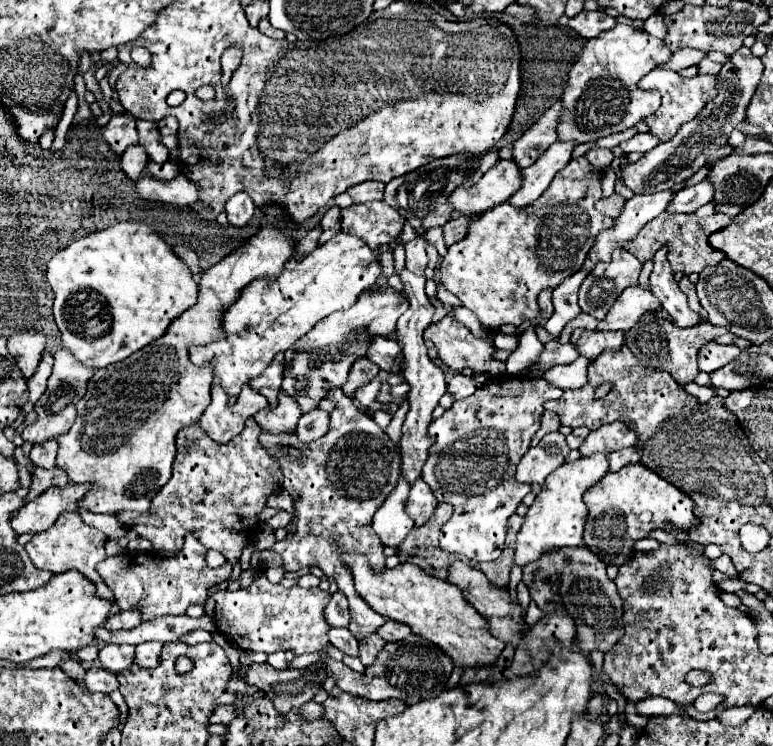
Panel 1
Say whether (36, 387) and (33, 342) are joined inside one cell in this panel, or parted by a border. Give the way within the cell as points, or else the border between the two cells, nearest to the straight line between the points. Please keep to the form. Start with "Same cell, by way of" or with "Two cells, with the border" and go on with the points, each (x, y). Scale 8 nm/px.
Two cells, with the border (27, 379), (30, 379), (36, 373), (36, 370), (40, 365), (43, 353), (45, 351)

